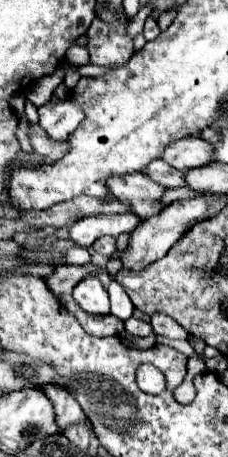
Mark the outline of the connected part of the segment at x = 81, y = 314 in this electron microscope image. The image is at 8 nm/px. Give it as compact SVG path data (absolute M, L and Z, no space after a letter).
M68 294L68 296L62 296L60 300L66 310L70 314L76 316L76 320L82 324L82 328L88 332L88 334L94 334L94 336L118 336L122 330L124 330L124 322L118 320L116 316L92 316L88 312L84 312L76 302L74 298Z

